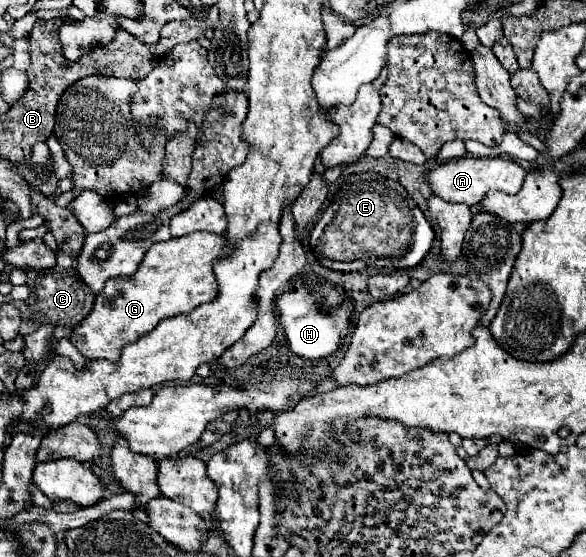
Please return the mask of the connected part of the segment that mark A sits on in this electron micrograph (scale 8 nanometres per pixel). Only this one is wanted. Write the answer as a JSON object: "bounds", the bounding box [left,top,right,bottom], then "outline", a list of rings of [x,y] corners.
{"bounds":[425,158,525,206],"outline":[[[457,158],[449,160],[445,164],[439,164],[437,168],[425,172],[425,180],[431,186],[431,192],[447,202],[461,202],[467,206],[477,206],[481,198],[489,190],[501,190],[505,194],[517,194],[521,190],[521,184],[525,180],[525,168],[519,166],[513,160],[503,158]]]}

